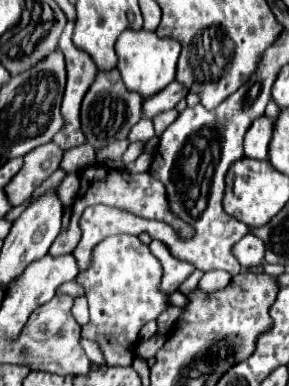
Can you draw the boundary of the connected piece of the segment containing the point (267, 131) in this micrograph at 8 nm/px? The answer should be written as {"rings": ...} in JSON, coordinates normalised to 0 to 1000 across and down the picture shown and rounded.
{"rings":[[[907,301],[872,321],[872,332],[844,352],[844,404],[879,415],[920,415],[934,352],[941,352],[941,311],[927,301]]]}

